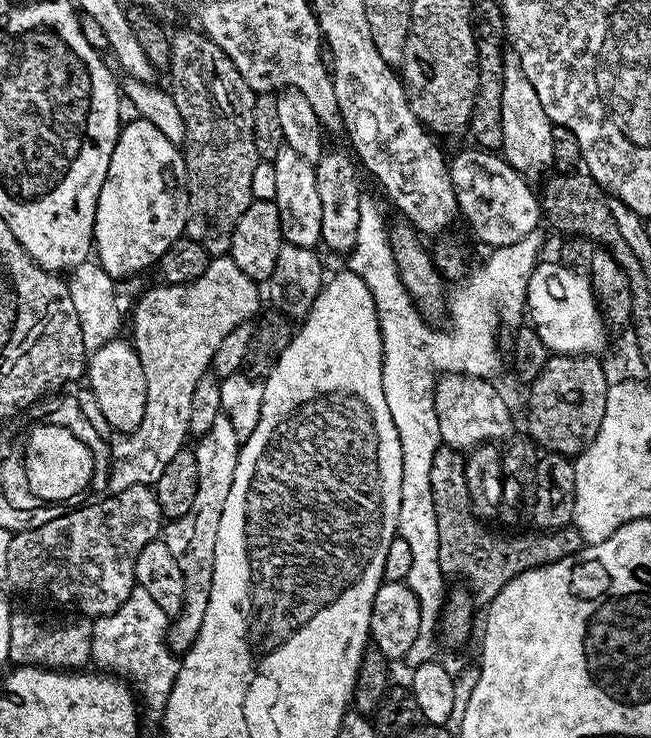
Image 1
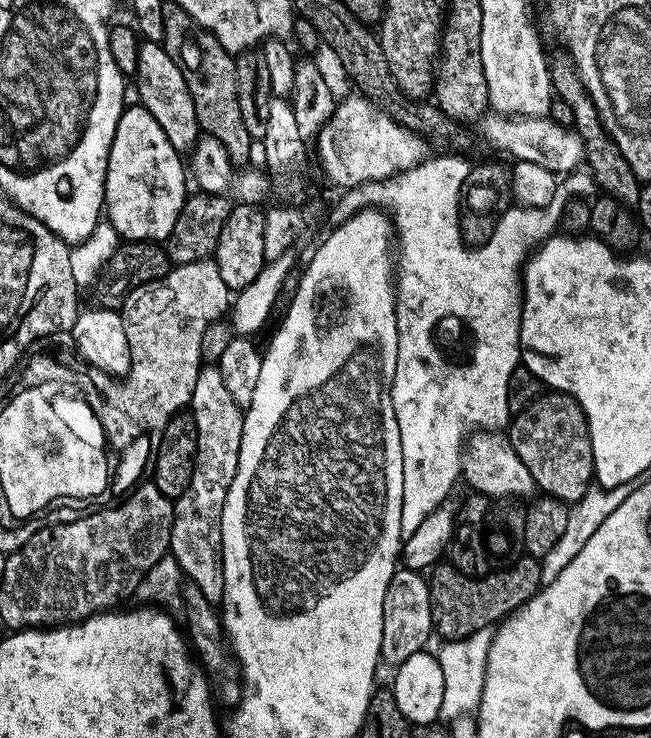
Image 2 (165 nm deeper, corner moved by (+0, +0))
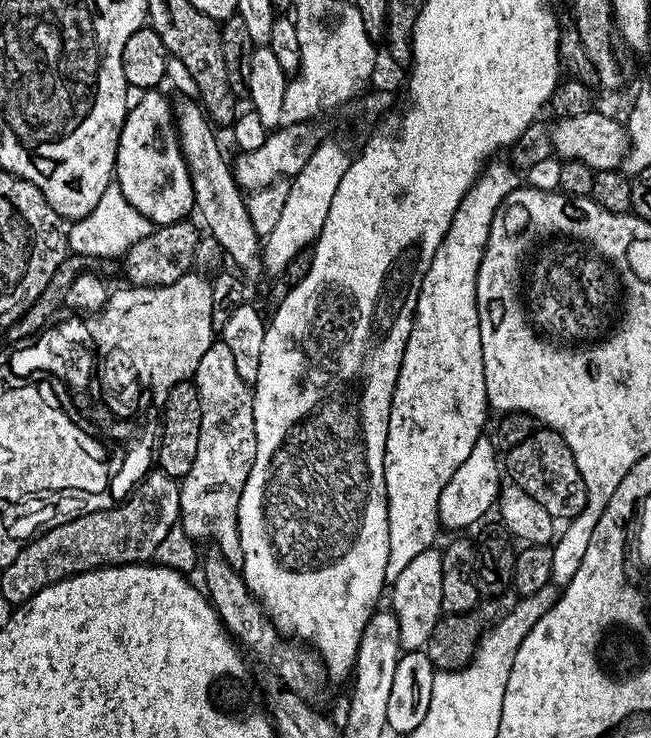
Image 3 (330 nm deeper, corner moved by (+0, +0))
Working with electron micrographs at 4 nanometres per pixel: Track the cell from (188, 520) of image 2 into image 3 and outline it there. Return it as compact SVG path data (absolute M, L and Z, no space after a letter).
M214 342L210 346L210 350L206 350L206 354L202 354L202 362L198 362L196 367L196 375L194 377L196 393L200 395L200 409L202 410L202 422L200 423L200 433L198 434L198 454L194 458L194 466L190 466L188 473L179 481L180 486L180 518L179 527L186 530L186 534L190 534L190 538L197 542L203 540L213 540L221 555L225 557L232 565L239 565L242 561L242 546L240 545L240 535L238 534L238 502L242 498L242 490L246 486L246 478L250 478L250 470L254 466L254 458L256 457L256 426L255 426L255 406L254 392L250 387L249 381L242 378L242 374L238 374L238 366L234 364L234 354L230 352L230 346L226 346L222 342Z

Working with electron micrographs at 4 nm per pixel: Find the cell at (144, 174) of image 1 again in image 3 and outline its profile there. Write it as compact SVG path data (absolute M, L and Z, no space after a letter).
M160 90L145 91L141 95L144 97L129 107L120 131L114 173L115 183L120 185L126 202L156 226L185 219L196 203L188 163L184 161L180 141L176 139L173 107L162 93Z

